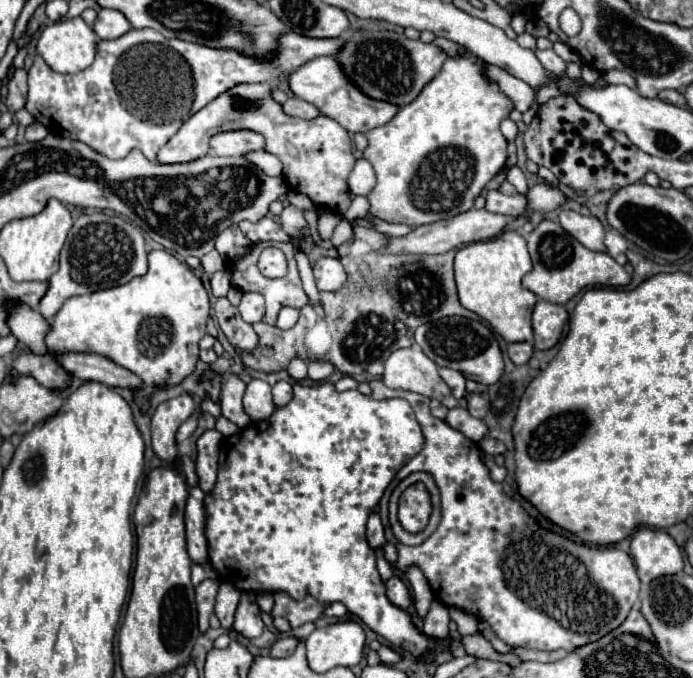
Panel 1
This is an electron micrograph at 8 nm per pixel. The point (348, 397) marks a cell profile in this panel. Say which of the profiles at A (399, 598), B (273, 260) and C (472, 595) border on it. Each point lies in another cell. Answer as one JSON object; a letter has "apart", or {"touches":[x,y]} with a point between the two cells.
{"A":{"touches":[390,601]},"B":"apart","C":{"touches":[412,456]}}

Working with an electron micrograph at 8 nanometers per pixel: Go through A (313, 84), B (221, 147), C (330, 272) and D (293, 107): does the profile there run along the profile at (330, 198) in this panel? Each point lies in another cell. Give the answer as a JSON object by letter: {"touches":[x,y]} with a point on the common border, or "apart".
{"A":{"touches":[338,123]},"B":{"touches":[235,129]},"C":"apart","D":{"touches":[296,116]}}

